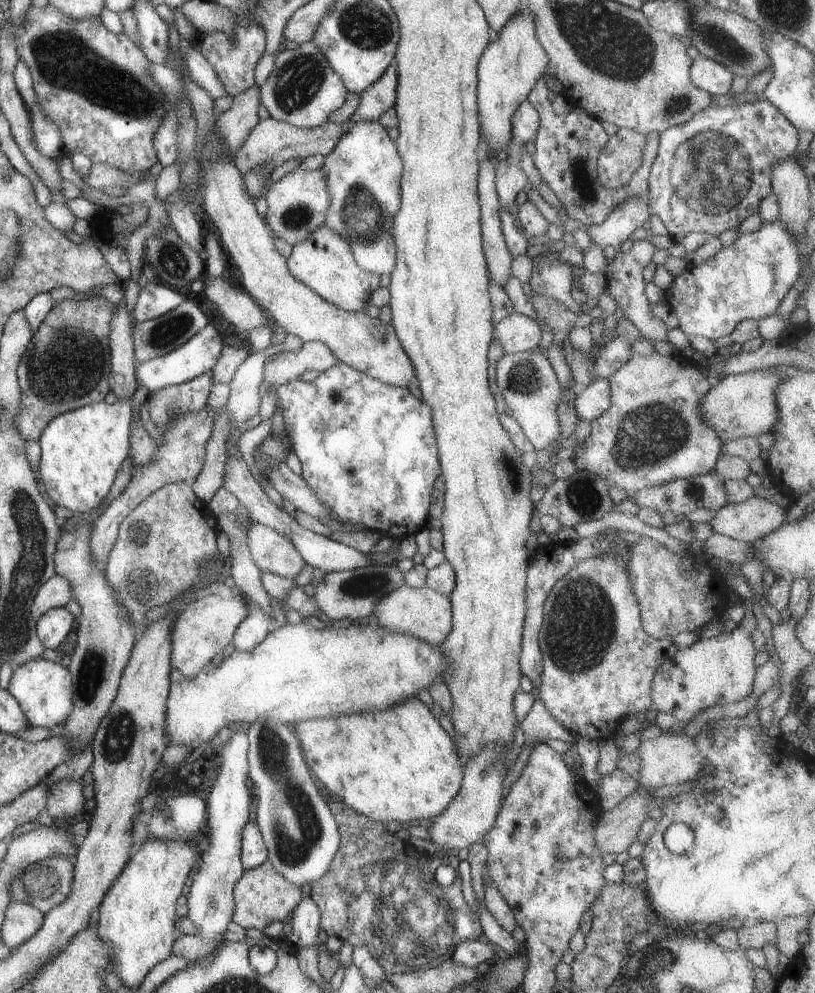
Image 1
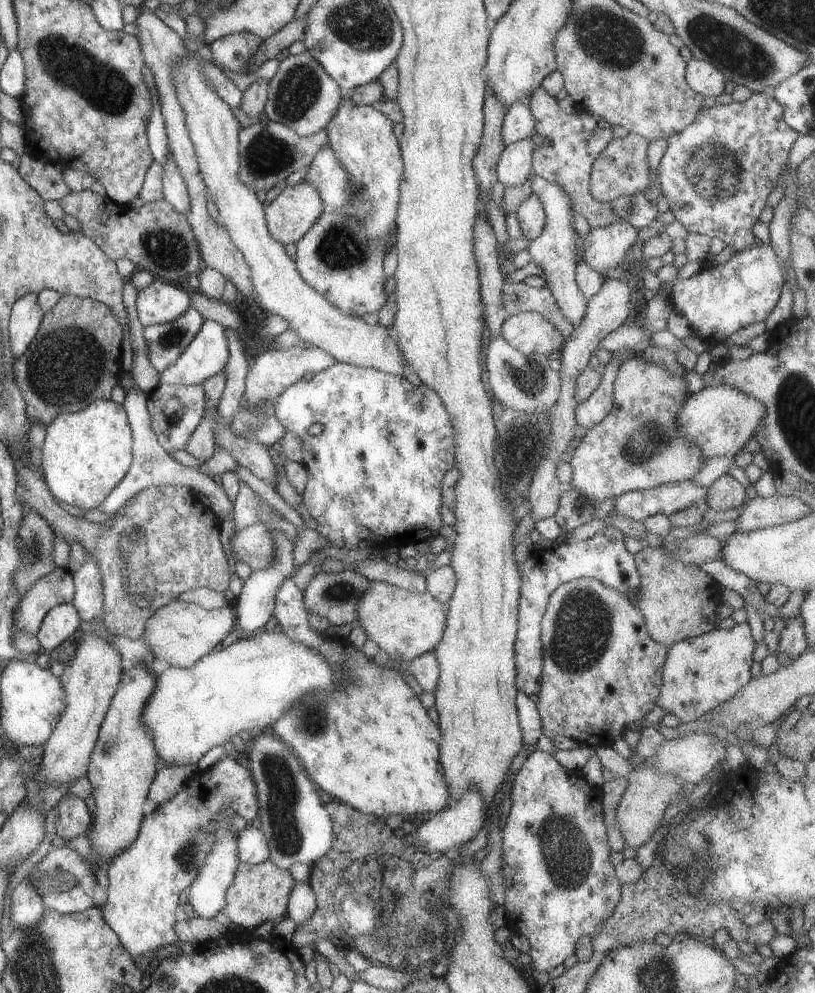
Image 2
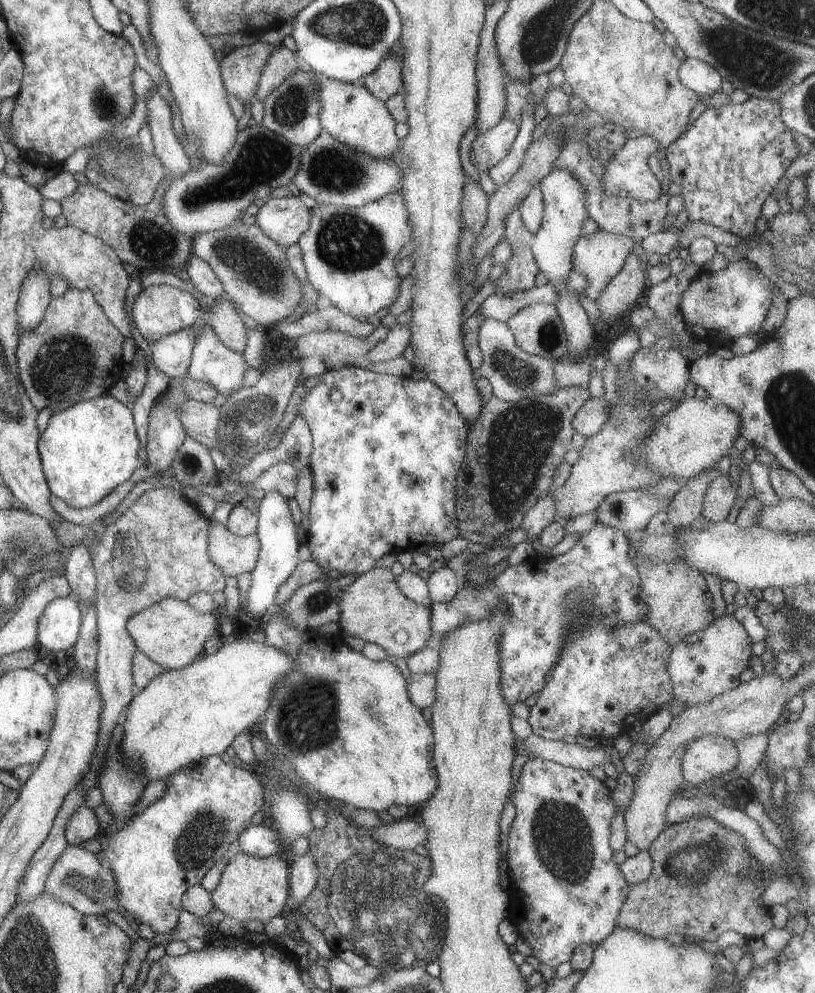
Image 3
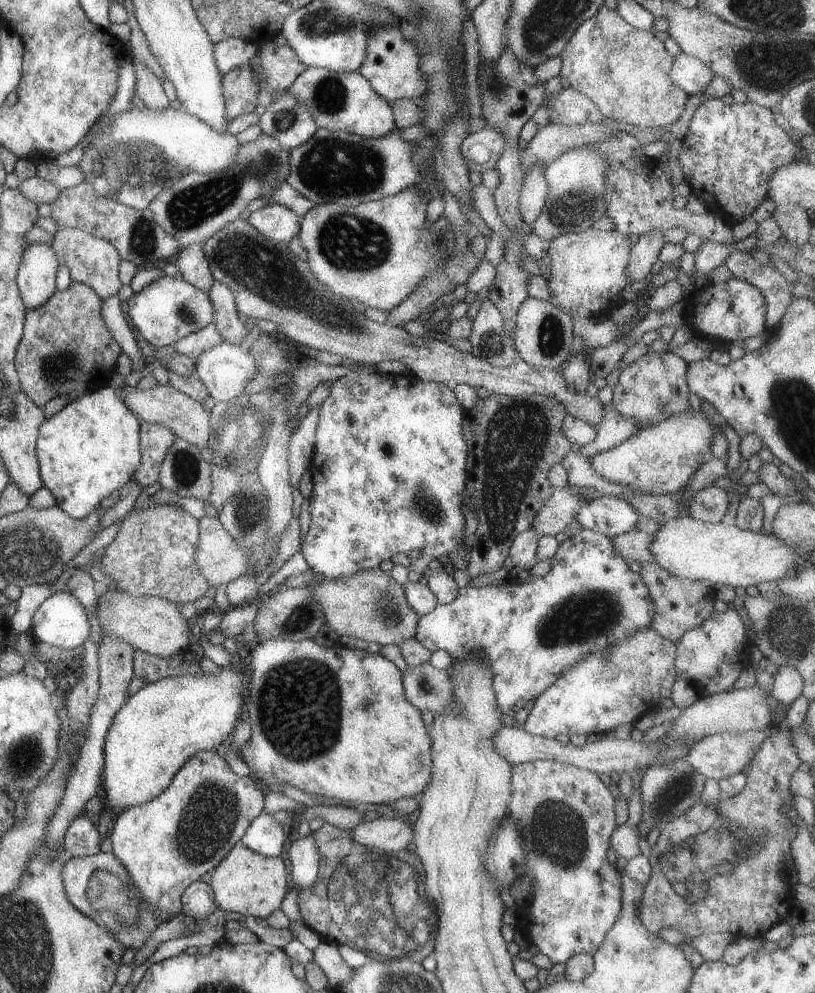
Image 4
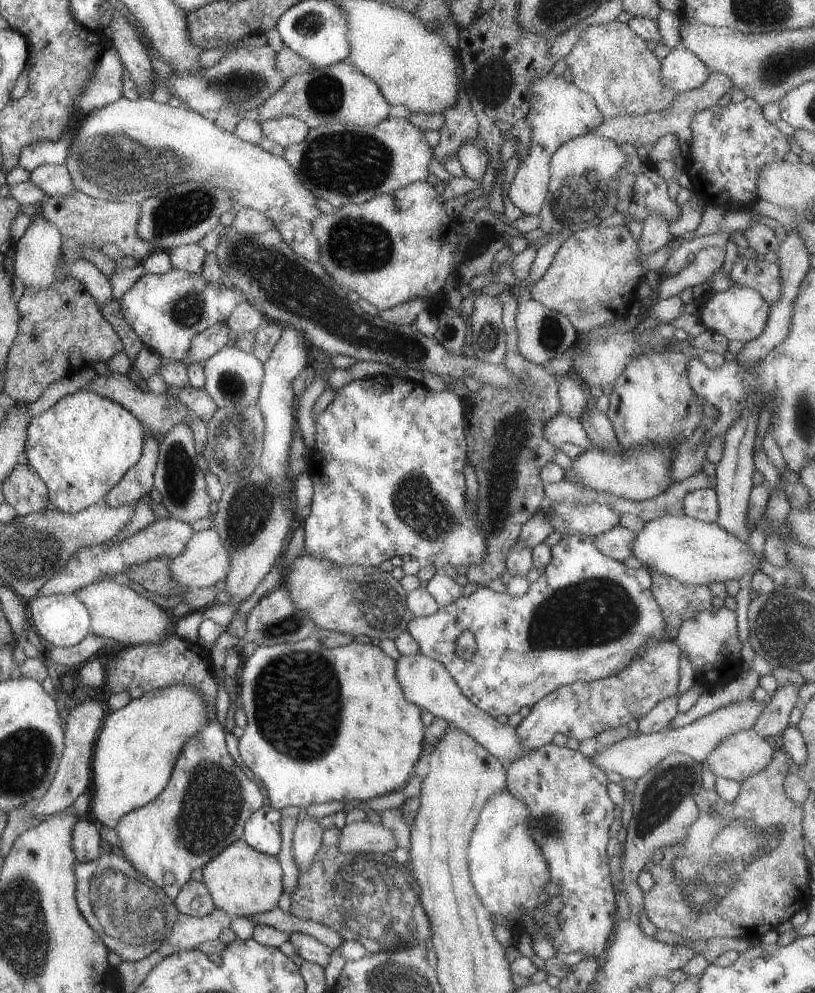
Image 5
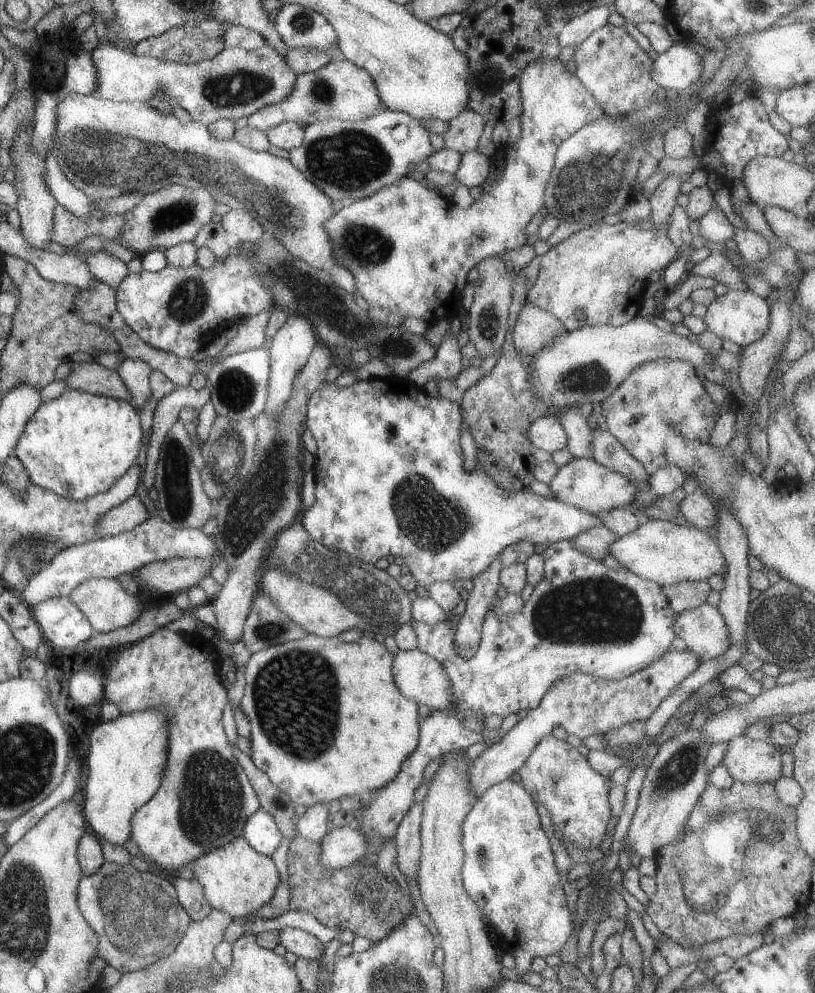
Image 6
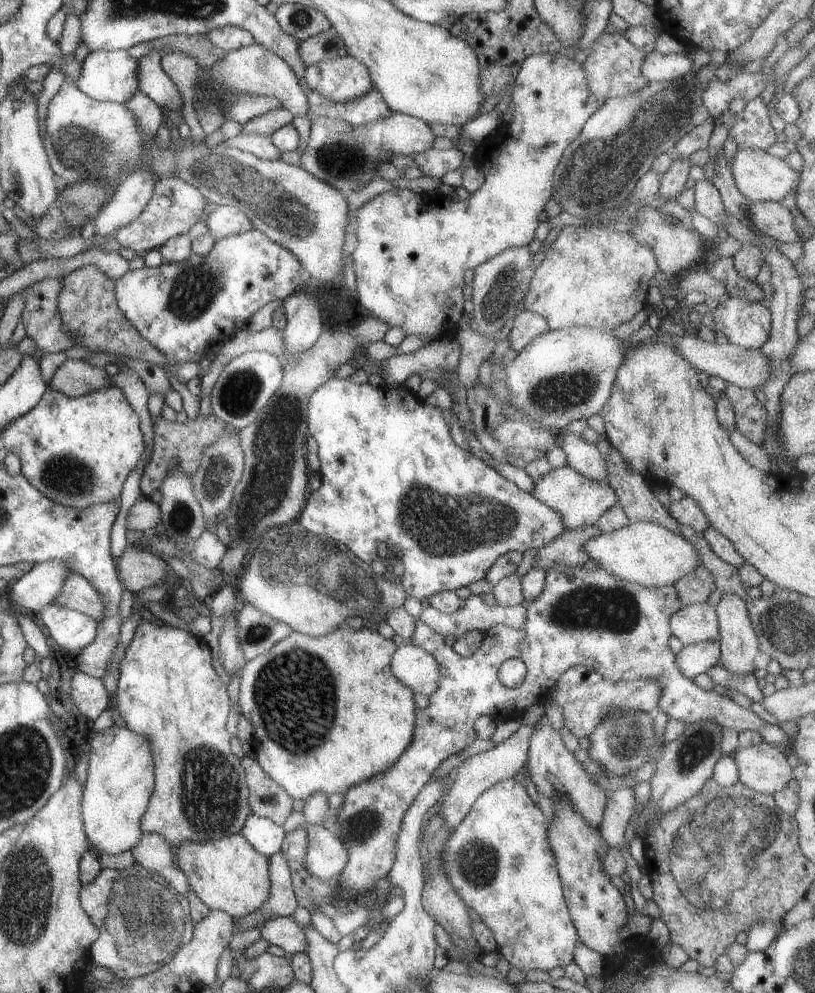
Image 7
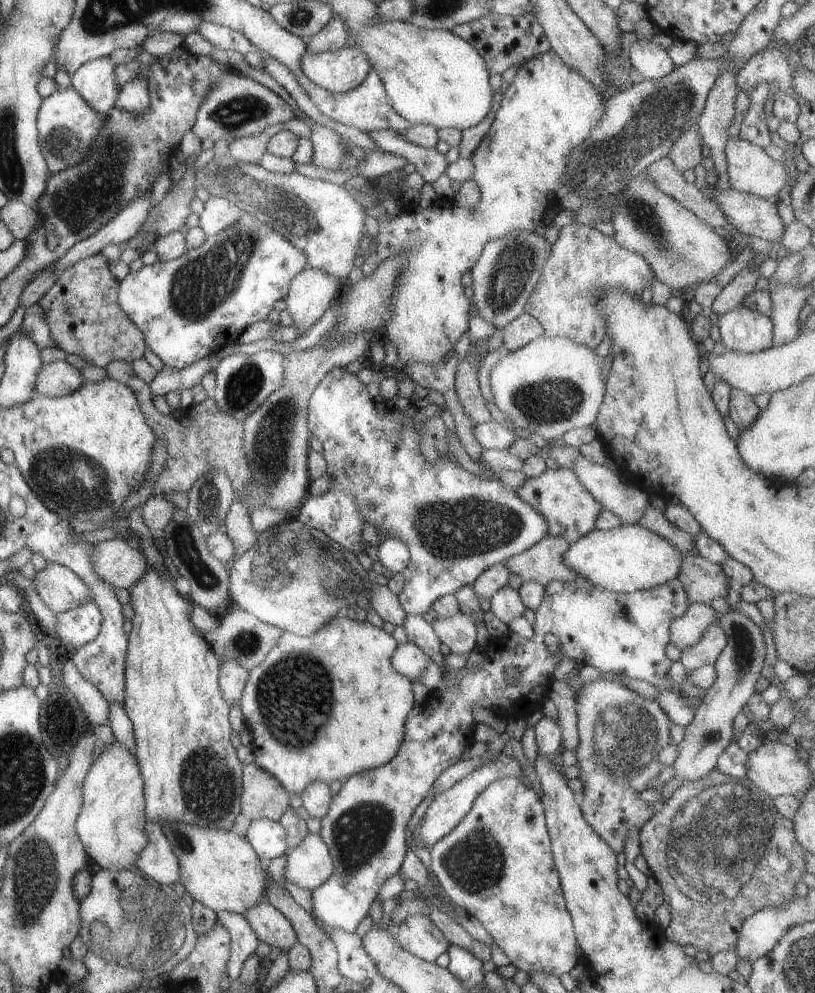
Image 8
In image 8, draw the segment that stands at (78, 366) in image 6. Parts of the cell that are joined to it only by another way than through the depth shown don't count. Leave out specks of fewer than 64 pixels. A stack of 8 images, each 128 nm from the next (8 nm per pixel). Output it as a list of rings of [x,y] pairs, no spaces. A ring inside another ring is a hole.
[[[64,361],[43,363],[37,372],[34,392],[36,396],[57,398],[71,394],[85,382],[80,370]]]

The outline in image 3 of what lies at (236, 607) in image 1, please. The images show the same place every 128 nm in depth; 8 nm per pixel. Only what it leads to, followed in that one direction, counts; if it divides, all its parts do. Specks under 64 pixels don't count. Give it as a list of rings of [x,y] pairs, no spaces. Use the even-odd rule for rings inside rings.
[[[171,597],[146,606],[132,614],[126,622],[126,629],[134,645],[165,671],[180,669],[203,654],[203,642],[208,636],[219,634],[217,616],[214,612],[198,613],[186,601]]]

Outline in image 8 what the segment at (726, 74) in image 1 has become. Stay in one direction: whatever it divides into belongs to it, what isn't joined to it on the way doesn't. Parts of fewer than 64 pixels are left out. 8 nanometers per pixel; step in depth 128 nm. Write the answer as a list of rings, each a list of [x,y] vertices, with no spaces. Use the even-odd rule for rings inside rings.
[[[636,40],[628,49],[630,63],[645,79],[658,79],[676,66],[667,51],[653,41]]]

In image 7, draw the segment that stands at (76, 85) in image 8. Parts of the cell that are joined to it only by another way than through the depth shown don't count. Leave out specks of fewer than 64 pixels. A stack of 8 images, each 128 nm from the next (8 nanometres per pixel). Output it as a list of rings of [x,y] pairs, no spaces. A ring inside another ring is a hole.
[[[99,49],[88,52],[81,63],[79,78],[74,83],[83,94],[93,100],[121,104],[137,90],[136,66],[137,61],[131,58],[127,51]]]

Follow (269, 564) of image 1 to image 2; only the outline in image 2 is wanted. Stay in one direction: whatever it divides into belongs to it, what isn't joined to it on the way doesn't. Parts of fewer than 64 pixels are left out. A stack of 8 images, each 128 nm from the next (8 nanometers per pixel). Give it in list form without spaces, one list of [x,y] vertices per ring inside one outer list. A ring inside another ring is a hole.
[[[260,522],[233,533],[230,541],[224,539],[230,559],[234,556],[242,564],[247,564],[251,571],[262,569],[272,561],[274,540]]]

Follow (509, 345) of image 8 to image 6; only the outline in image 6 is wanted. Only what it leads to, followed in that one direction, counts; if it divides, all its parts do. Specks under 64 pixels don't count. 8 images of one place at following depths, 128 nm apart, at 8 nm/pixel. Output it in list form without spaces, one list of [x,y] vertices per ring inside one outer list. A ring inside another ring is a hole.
[[[530,303],[520,309],[512,331],[512,343],[521,355],[532,356],[565,332],[560,320]]]

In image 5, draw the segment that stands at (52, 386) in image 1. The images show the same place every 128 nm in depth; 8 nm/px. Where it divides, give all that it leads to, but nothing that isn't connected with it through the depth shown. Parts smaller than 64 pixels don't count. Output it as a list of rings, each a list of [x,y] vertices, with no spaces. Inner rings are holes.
[[[73,277],[53,281],[46,289],[32,293],[22,291],[17,300],[20,318],[18,336],[7,354],[2,397],[13,403],[32,403],[52,382],[69,377],[71,374],[89,367],[89,362],[105,363],[111,356],[124,350],[122,340],[115,334],[111,325],[101,316],[95,299],[88,293],[86,286]]]

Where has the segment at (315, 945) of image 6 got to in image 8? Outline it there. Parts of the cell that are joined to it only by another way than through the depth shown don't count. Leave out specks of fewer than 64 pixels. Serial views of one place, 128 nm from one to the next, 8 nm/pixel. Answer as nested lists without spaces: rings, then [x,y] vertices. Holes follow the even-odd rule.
[[[265,901],[246,908],[242,914],[260,942],[289,948],[295,941],[295,931],[291,923],[276,908]]]

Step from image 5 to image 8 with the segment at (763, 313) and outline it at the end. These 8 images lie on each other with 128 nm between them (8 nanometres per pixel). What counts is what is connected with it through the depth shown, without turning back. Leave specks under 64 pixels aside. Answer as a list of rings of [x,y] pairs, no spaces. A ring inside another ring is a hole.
[[[738,306],[719,316],[717,324],[727,351],[755,353],[772,345],[772,322],[760,312]]]

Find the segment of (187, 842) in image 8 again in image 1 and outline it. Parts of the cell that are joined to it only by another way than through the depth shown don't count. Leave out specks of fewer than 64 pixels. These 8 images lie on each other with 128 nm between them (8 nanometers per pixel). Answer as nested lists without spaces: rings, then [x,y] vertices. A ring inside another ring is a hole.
[[[268,860],[259,866],[244,869],[233,887],[232,894],[235,906],[231,921],[243,929],[261,930],[271,921],[285,922],[294,906],[301,900],[301,889],[281,877]]]

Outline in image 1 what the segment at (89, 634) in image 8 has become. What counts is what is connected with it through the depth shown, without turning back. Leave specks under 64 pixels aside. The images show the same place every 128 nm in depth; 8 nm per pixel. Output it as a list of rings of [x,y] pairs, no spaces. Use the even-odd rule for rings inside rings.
[[[65,606],[53,607],[41,616],[38,616],[37,635],[41,639],[45,649],[55,649],[67,636],[67,632],[73,626],[76,616],[71,615]]]

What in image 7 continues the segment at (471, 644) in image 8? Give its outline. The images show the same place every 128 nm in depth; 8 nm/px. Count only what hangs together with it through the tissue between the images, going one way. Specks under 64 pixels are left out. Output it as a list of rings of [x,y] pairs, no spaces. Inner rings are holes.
[[[471,594],[456,612],[442,613],[428,604],[423,606],[415,620],[426,624],[443,638],[449,636],[458,639],[463,636],[463,633],[469,631],[484,633],[496,624],[502,624],[512,629],[523,628],[526,622],[526,610],[520,604],[512,607],[494,604],[489,607],[481,601],[479,596]]]

